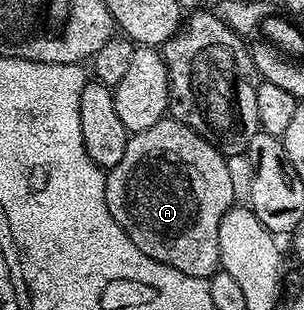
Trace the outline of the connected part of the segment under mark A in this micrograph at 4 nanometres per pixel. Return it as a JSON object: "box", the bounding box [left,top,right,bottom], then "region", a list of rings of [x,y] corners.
{"box":[105,117,237,279],"region":[[[164,117],[144,131],[136,131],[128,138],[121,161],[106,172],[105,205],[121,229],[149,257],[189,273],[189,277],[210,279],[219,265],[217,229],[221,229],[221,217],[236,202],[237,192],[229,177],[229,165],[223,152],[218,151],[205,137],[201,137],[189,125],[170,117]]]}

